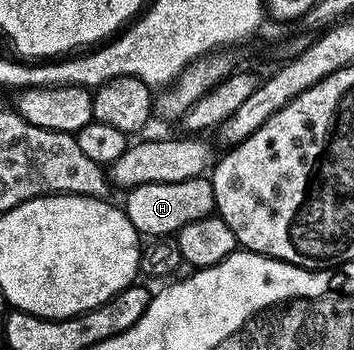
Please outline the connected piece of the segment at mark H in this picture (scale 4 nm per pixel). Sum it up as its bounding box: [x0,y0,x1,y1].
[124,177,216,240]

